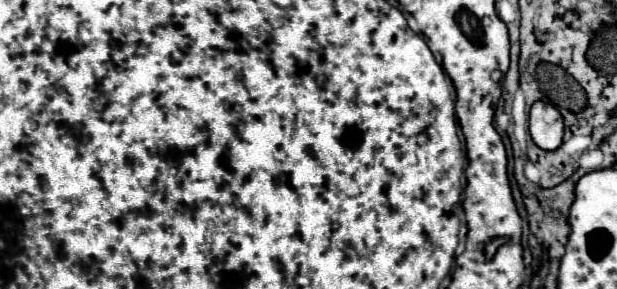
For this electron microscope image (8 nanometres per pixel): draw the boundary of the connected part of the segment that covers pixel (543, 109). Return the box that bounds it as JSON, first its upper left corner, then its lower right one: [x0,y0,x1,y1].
[529,101,563,151]

